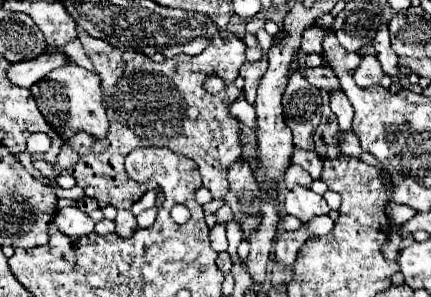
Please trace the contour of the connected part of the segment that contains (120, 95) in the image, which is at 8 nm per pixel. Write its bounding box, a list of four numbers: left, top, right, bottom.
[66,26,246,210]

